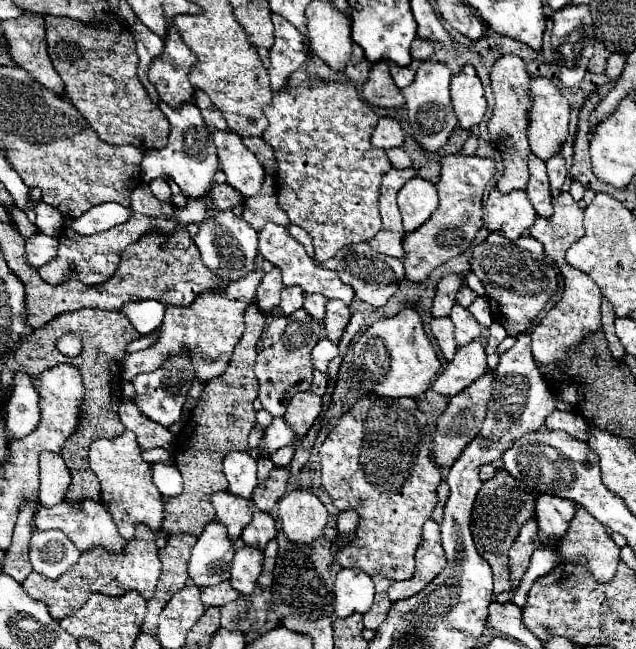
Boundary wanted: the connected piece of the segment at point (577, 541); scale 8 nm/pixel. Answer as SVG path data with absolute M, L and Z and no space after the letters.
M578 505L578 513L570 523L570 529L558 543L558 555L560 555L560 561L570 559L574 563L584 565L586 569L592 571L592 577L598 579L598 583L606 583L606 581L612 581L614 577L614 569L620 561L620 547L610 539L610 535L606 535L606 527L600 521L594 521L594 517L586 509L580 509Z

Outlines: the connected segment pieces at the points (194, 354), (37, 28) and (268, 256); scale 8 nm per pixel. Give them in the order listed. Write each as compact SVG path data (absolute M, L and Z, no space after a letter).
M258 259L260 271L250 273L248 277L230 283L224 291L206 291L196 297L196 301L188 307L166 307L164 321L160 325L160 339L156 345L128 353L122 359L122 377L126 381L132 381L140 371L154 371L166 361L172 353L180 353L182 345L190 347L190 359L196 369L196 377L200 381L210 381L214 377L220 377L230 361L232 349L236 347L236 341L244 333L244 311L254 301L256 287L264 275L264 259Z
M24 11L22 17L2 21L4 35L10 43L10 55L16 65L30 71L30 75L54 93L64 93L64 83L50 63L46 51L46 27L42 13Z
M266 223L266 227L258 235L258 241L260 241L262 257L282 271L282 283L286 287L298 285L306 293L322 293L326 299L340 299L346 305L350 305L350 301L354 297L352 287L344 285L334 271L324 269L324 267L316 267L313 260L304 251L304 247L298 241L290 241L290 233L288 233L286 227L276 225L276 223Z

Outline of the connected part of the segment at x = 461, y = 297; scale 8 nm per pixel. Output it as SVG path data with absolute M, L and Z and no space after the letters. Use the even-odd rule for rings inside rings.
M462 285L460 287L460 291L458 291L458 295L456 295L456 303L458 305L462 305L462 307L470 307L472 303L474 303L474 299L476 299L478 295L470 289L470 287L466 287L466 285Z

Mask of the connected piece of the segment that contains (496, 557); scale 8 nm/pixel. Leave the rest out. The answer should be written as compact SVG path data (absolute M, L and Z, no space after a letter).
M500 469L490 481L486 481L476 497L472 511L472 537L478 553L492 567L496 595L502 591L510 591L512 587L508 577L508 549L512 547L522 523L534 517L534 501L536 501L534 491L522 485L518 479L510 477L510 473L504 469Z

